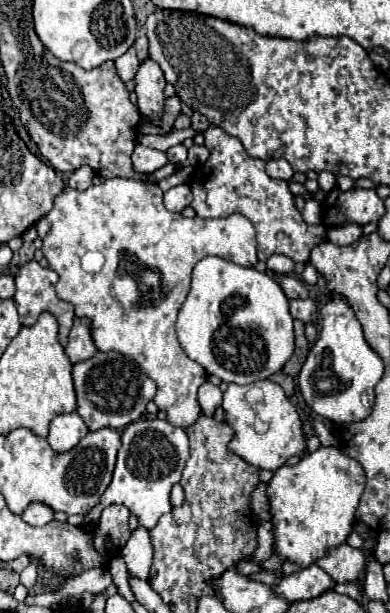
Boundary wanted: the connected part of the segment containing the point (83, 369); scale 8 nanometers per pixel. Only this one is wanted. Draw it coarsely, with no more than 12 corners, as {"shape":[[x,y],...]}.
{"shape":[[128,356],[74,364],[90,430],[136,422],[156,382]]}

